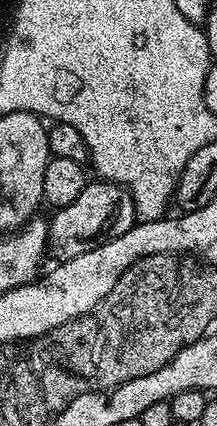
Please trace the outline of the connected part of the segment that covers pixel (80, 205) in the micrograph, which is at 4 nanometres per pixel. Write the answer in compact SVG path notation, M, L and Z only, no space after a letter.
M99 178L89 182L86 190L82 190L82 194L78 194L78 198L70 202L70 206L55 209L51 215L48 242L51 251L57 252L61 261L73 260L78 258L78 254L86 254L91 248L97 247L107 228L107 239L113 240L126 234L126 230L130 230L138 222L132 193L126 191L121 184L111 184L109 180Z

